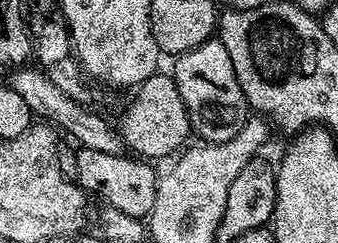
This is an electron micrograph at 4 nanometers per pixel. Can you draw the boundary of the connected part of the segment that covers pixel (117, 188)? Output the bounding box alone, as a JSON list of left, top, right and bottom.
[77,149,157,219]

